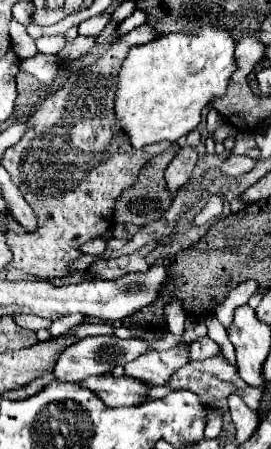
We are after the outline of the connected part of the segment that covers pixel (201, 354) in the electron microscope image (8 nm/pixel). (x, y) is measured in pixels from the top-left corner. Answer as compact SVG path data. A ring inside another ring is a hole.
M200 337L200 339L190 343L190 359L194 359L194 361L206 359L206 357L212 357L218 353L220 353L220 347L210 337Z

